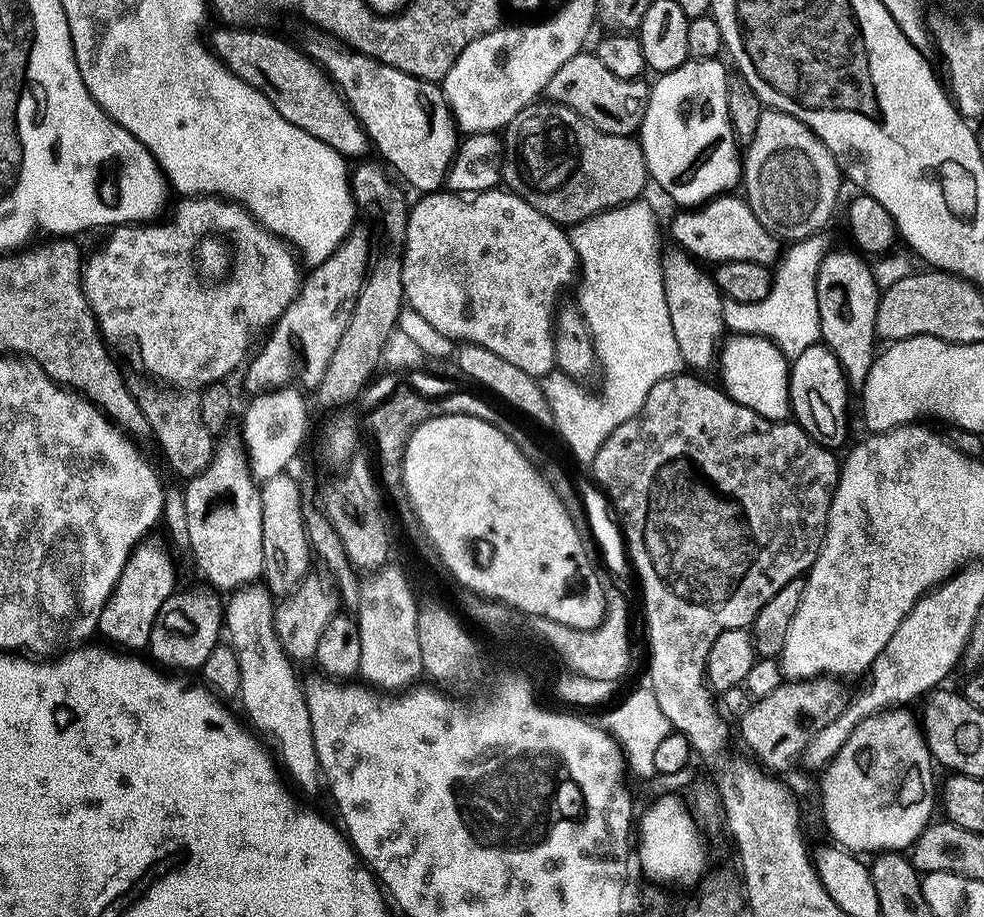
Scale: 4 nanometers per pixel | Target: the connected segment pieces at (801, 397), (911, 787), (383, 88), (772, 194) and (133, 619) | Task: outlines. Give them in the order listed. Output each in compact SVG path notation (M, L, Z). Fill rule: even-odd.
M818 343L810 350L806 350L806 354L799 356L791 365L788 377L791 415L795 423L804 428L806 434L810 434L810 438L814 438L814 442L818 442L823 448L840 450L848 440L848 394L850 394L850 387L843 366L823 343Z
M907 707L894 708L887 712L879 712L878 715L872 716L866 722L862 722L862 726L858 726L858 730L854 730L854 734L850 734L850 738L844 746L842 746L839 754L834 757L831 764L828 765L823 773L824 781L820 784L820 796L824 799L824 824L828 827L828 832L833 836L835 843L839 847L853 853L864 854L860 852L872 852L871 854L887 854L889 852L907 853L909 849L916 843L916 839L928 829L928 825L933 823L935 812L938 812L938 780L936 784L936 776L932 773L934 769L934 761L932 759L932 751L928 749L928 743L924 737L924 730L921 721Z
M320 38L316 45L310 50L310 56L312 60L316 61L323 69L327 72L329 78L333 81L336 87L339 89L341 95L344 99L348 101L350 107L354 114L361 122L361 126L368 133L368 139L374 145L375 151L380 151L384 158L382 158L383 163L387 165L393 173L397 172L406 183L412 188L417 188L420 194L431 194L434 192L439 192L441 189L447 185L448 182L448 172L452 169L452 163L456 157L456 149L460 147L462 143L461 133L458 131L458 125L456 119L452 116L452 107L448 105L448 99L444 97L444 90L440 84L431 84L425 80L419 80L414 78L410 74L402 74L402 70L394 70L390 66L386 66L381 60L371 60L369 56L363 56L360 52L353 52L351 48L344 47L343 44L339 42L333 42L328 38Z
M764 110L753 144L742 160L742 188L758 222L781 242L813 239L825 231L832 216L828 211L840 200L839 164L830 150L798 118Z
M145 538L136 545L132 557L126 562L126 570L122 570L122 578L116 584L110 602L106 602L106 610L102 610L99 635L104 635L109 645L120 650L147 649L151 645L158 614L162 614L162 606L166 606L168 599L178 591L176 560L162 541L152 539Z

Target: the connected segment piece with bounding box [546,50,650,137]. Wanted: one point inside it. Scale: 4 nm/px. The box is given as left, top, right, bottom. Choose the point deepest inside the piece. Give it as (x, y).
(585, 85)

